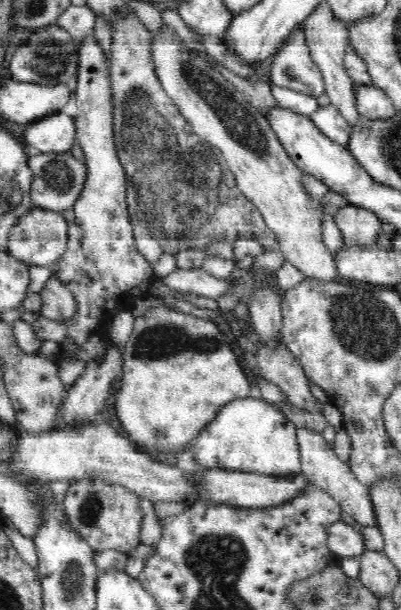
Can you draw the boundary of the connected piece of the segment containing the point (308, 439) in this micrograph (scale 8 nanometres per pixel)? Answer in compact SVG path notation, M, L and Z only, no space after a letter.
M297 427L297 441L302 465L300 472L306 475L309 482L323 491L329 492L341 504L342 510L354 518L356 525L376 525L369 486L362 484L357 479L347 461L340 460L333 447L326 443L322 433L309 428Z

